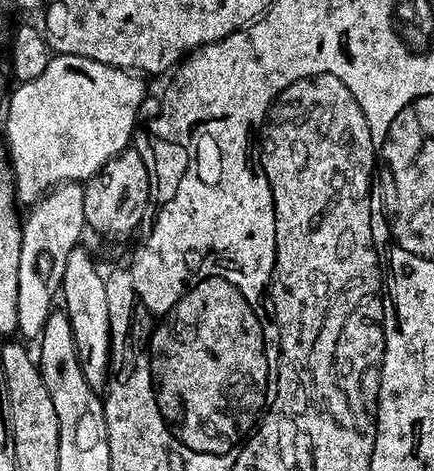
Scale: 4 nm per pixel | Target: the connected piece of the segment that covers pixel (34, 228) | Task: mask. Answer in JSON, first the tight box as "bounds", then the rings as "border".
{"bounds":[16,182,87,339],"border":[[[63,182],[39,198],[29,210],[30,215],[25,215],[22,224],[20,240],[20,288],[16,288],[16,320],[17,333],[23,334],[23,339],[37,339],[51,310],[55,309],[62,289],[68,252],[83,241],[82,230],[87,229],[82,186],[76,182]]]}

